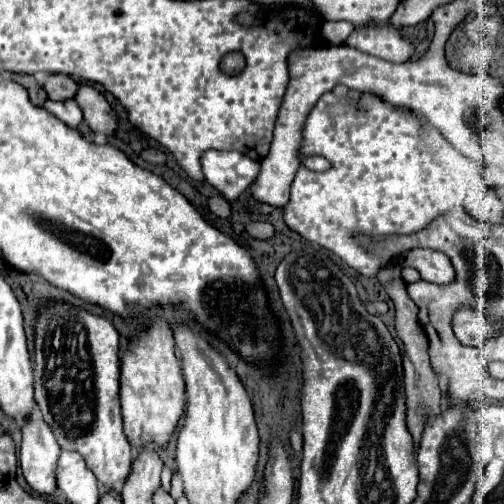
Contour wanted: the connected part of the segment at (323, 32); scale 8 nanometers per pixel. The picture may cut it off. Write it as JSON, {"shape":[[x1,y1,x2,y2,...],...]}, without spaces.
{"shape":[[324,22,320,28,320,38,326,44,344,44,352,32,354,26,350,22]]}

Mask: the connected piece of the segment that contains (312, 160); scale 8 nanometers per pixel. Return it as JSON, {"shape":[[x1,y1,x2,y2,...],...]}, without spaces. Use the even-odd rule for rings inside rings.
{"shape":[[308,156,304,162,302,162,308,170,314,170,314,172,326,172,330,170,330,164,324,156]]}

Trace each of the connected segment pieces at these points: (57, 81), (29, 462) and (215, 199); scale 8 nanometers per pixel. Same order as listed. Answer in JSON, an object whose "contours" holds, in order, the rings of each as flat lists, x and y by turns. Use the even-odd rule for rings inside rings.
{"contours":[[[52,74,46,84,44,84,46,92,48,92,48,98,54,100,54,102,62,102,62,100,72,100,76,98,76,92,78,92,78,82,70,76,64,76,64,74]],[[36,414,28,424,22,426,22,446,20,446,20,466,30,488,46,498,58,494,56,466,60,458,60,446,52,436,48,424]],[[212,196,208,200,208,206,210,206,212,214,216,214,220,218,230,218,230,214,232,214,232,206,224,200,224,196]]]}

